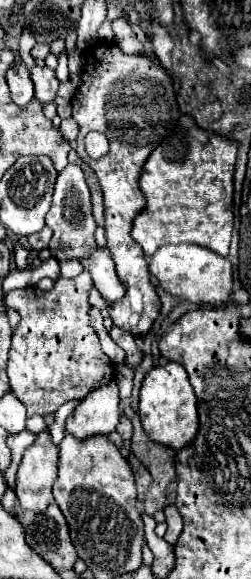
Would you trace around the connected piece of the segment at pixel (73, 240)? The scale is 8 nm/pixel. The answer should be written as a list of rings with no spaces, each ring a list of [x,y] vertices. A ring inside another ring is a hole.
[[[67,165],[59,173],[55,193],[53,193],[53,203],[51,203],[51,209],[45,215],[45,223],[47,223],[47,227],[53,229],[49,251],[57,261],[85,259],[95,251],[95,247],[97,247],[97,243],[95,243],[97,225],[95,225],[95,219],[91,215],[89,187],[85,183],[85,175],[83,175],[81,167]]]

